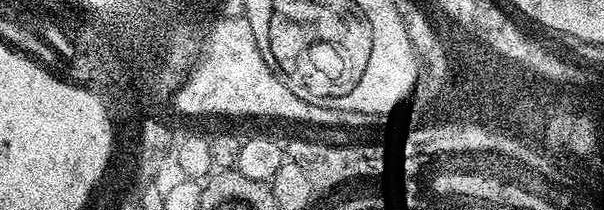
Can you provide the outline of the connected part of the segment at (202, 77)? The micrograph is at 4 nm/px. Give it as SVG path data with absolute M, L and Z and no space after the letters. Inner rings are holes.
M243 16L219 18L211 23L211 28L204 40L200 60L192 67L192 80L180 94L180 106L186 112L208 112L215 110L216 118L224 116L252 116L254 118L278 118L292 120L299 125L328 126L328 118L324 114L332 114L335 110L322 108L321 105L309 104L306 100L299 99L281 82L271 63L267 62L264 54L258 48L257 40L253 36L253 28L248 18Z

